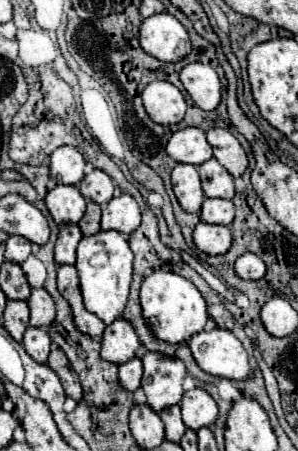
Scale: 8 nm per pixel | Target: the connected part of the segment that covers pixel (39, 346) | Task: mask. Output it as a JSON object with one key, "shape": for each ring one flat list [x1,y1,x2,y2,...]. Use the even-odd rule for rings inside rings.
{"shape":[[28,327,24,333,22,341,26,353,36,361,36,363,46,363,48,353,50,353,50,337,46,329,40,327]]}

